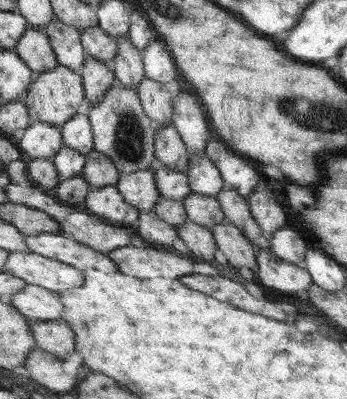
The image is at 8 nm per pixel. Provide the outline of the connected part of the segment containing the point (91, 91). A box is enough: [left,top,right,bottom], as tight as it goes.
[79,56,116,105]

